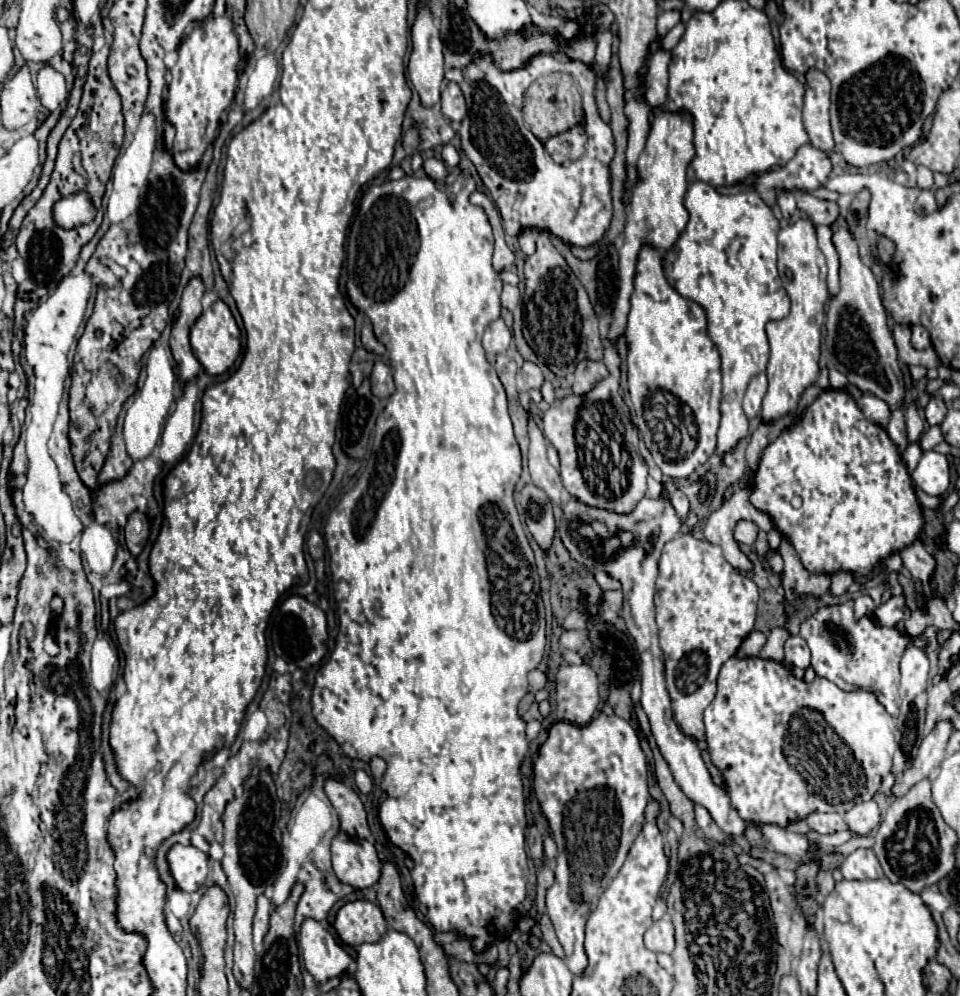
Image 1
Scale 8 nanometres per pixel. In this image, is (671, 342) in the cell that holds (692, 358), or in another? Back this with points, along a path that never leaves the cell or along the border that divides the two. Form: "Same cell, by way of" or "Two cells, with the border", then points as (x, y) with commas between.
Same cell, by way of (679, 359)

